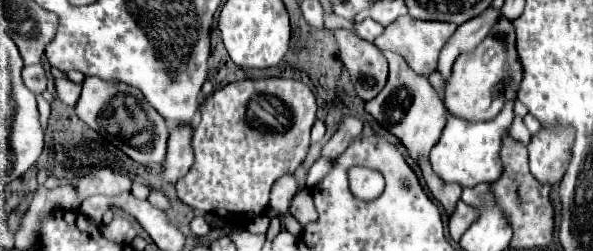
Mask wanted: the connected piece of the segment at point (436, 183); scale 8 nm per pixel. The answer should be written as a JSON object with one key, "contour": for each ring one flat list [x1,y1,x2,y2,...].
{"contour":[[421,160,419,166,421,166,421,170,423,170,423,178,425,178,425,182,427,182,429,192,433,194,435,200,439,200,439,202,443,204,445,212,451,216,451,214,455,212,457,200,459,200,459,196,461,196,461,188,459,188,457,184,445,184,443,180,439,180,439,178,435,176,435,172,431,170,429,160]]}

